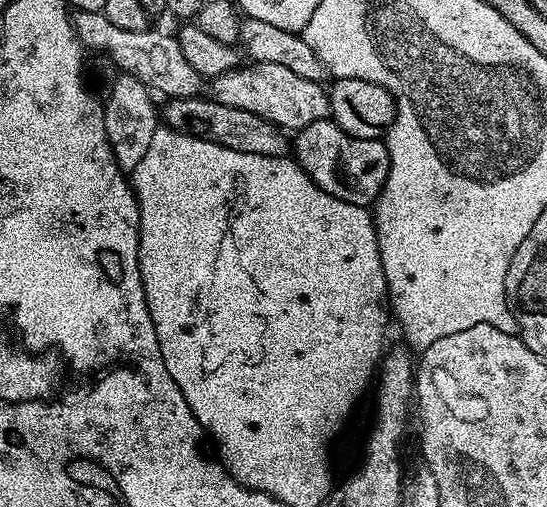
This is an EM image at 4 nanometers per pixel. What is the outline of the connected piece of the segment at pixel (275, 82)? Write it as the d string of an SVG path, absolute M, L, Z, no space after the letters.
M242 64L236 70L219 75L209 86L214 101L228 104L228 108L244 108L244 112L256 112L256 116L281 126L287 132L297 132L308 124L316 124L321 118L330 118L327 87L322 82L296 76L296 72L284 68L284 64Z

